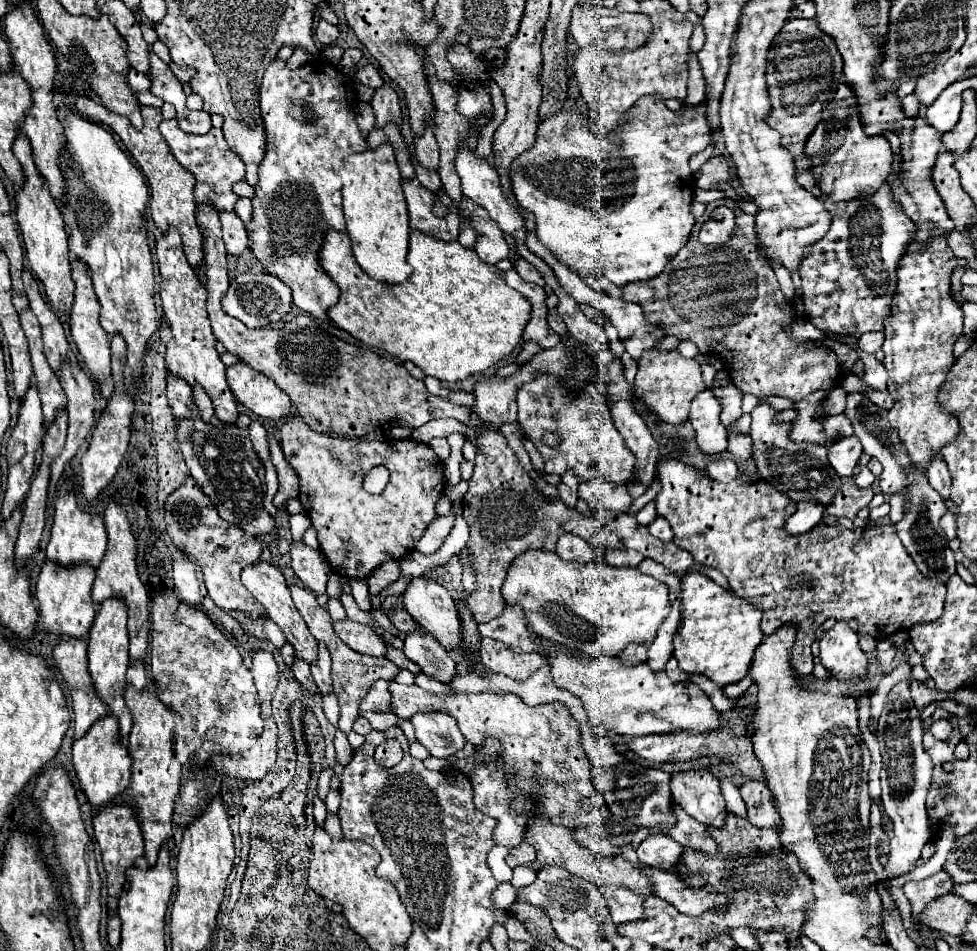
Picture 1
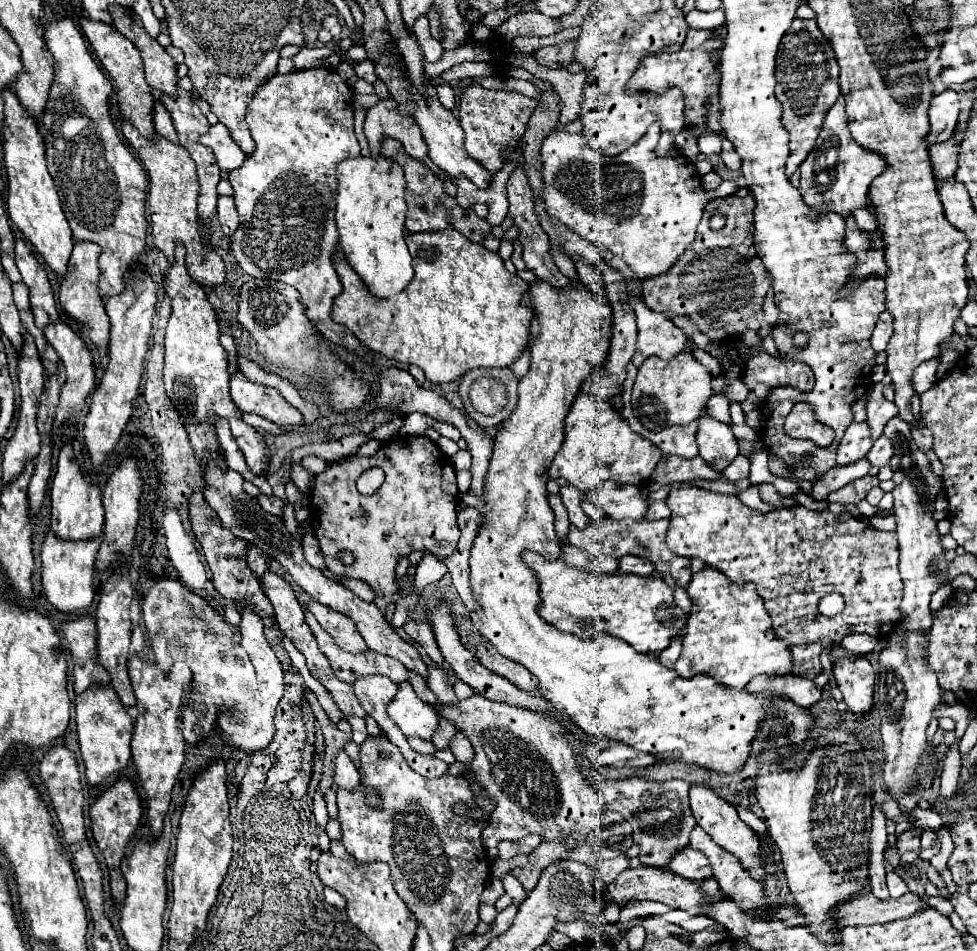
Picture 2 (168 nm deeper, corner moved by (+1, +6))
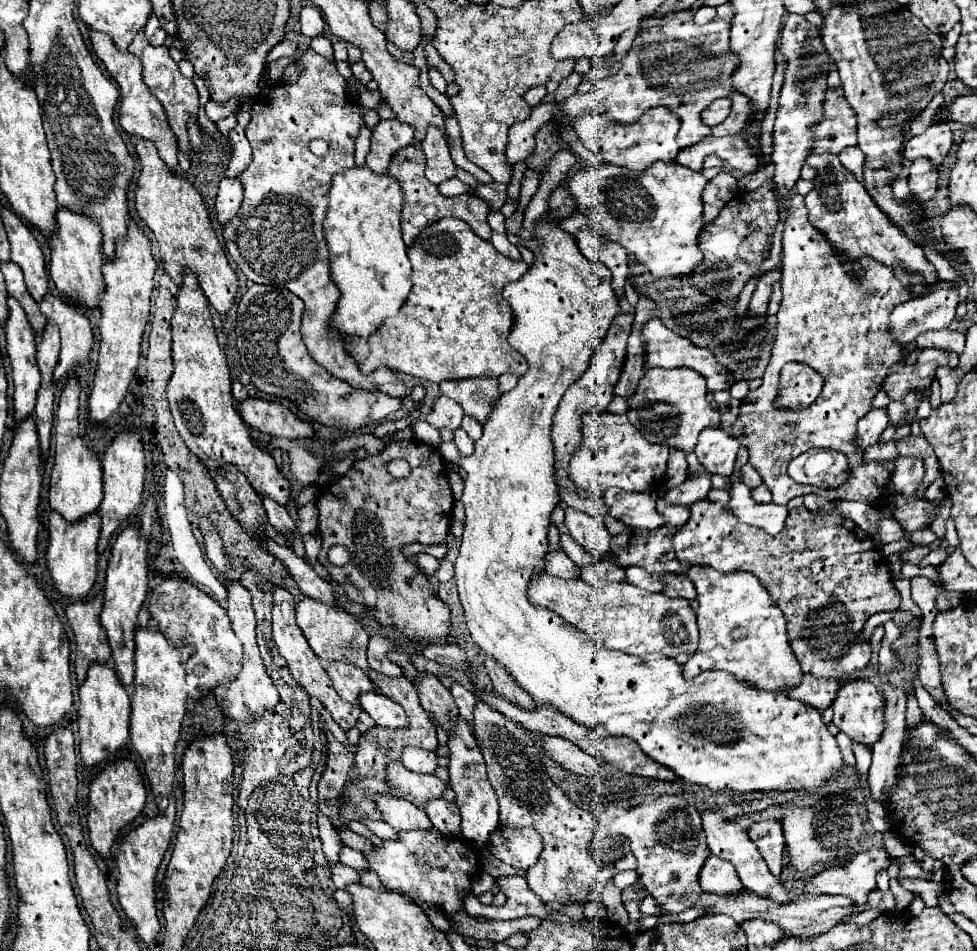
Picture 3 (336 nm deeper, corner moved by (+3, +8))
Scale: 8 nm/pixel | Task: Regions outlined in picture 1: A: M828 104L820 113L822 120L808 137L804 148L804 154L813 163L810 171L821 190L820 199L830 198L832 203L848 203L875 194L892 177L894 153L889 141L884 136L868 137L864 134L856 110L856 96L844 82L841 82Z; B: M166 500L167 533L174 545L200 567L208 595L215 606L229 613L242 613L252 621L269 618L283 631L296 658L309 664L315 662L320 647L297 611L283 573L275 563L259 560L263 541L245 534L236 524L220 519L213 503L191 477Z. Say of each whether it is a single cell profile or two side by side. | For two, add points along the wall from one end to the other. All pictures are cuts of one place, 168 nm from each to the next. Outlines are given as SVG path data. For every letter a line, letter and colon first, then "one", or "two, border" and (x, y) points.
A: one
B: two, border (259, 562), (250, 564), (241, 573), (240, 580), (248, 592), (262, 605), (268, 617)

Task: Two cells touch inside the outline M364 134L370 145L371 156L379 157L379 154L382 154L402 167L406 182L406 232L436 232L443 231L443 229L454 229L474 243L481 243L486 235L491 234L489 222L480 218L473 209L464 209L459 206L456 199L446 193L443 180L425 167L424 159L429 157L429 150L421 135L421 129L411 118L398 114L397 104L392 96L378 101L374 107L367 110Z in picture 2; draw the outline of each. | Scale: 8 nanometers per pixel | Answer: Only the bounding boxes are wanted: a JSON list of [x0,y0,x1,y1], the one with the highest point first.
[[364,96,429,164],[380,137,491,243]]

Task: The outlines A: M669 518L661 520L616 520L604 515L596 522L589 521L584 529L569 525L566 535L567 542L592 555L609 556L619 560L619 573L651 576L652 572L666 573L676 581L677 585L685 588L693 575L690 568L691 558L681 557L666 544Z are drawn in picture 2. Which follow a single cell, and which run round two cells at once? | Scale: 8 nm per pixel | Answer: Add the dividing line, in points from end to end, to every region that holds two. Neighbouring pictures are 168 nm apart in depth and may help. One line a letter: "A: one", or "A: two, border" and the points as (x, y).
A: two, border (619, 560), (624, 555), (645, 557), (654, 565), (655, 569)

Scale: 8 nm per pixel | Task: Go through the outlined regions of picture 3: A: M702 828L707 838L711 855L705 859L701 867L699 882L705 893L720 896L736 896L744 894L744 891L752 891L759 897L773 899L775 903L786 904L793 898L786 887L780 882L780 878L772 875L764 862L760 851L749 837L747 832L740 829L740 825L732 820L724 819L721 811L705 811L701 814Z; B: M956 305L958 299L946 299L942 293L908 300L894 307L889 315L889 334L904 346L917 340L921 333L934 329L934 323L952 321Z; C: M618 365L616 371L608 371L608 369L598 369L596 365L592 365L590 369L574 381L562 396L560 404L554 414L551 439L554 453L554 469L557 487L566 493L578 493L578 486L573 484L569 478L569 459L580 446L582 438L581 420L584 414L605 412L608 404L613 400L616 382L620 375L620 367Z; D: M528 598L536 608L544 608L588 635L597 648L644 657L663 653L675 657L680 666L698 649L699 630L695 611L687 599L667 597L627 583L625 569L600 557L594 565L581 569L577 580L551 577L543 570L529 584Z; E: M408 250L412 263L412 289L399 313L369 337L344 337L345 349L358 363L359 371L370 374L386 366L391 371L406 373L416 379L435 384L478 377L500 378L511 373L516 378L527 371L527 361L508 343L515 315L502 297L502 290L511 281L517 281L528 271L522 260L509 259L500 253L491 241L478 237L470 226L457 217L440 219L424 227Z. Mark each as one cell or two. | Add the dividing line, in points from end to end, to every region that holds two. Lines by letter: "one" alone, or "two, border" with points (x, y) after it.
A: two, border (711, 854), (727, 860), (735, 870), (741, 883), (747, 889)
B: one
C: one
D: two, border (579, 578), (581, 577), (592, 584), (601, 581), (626, 582)
E: one

